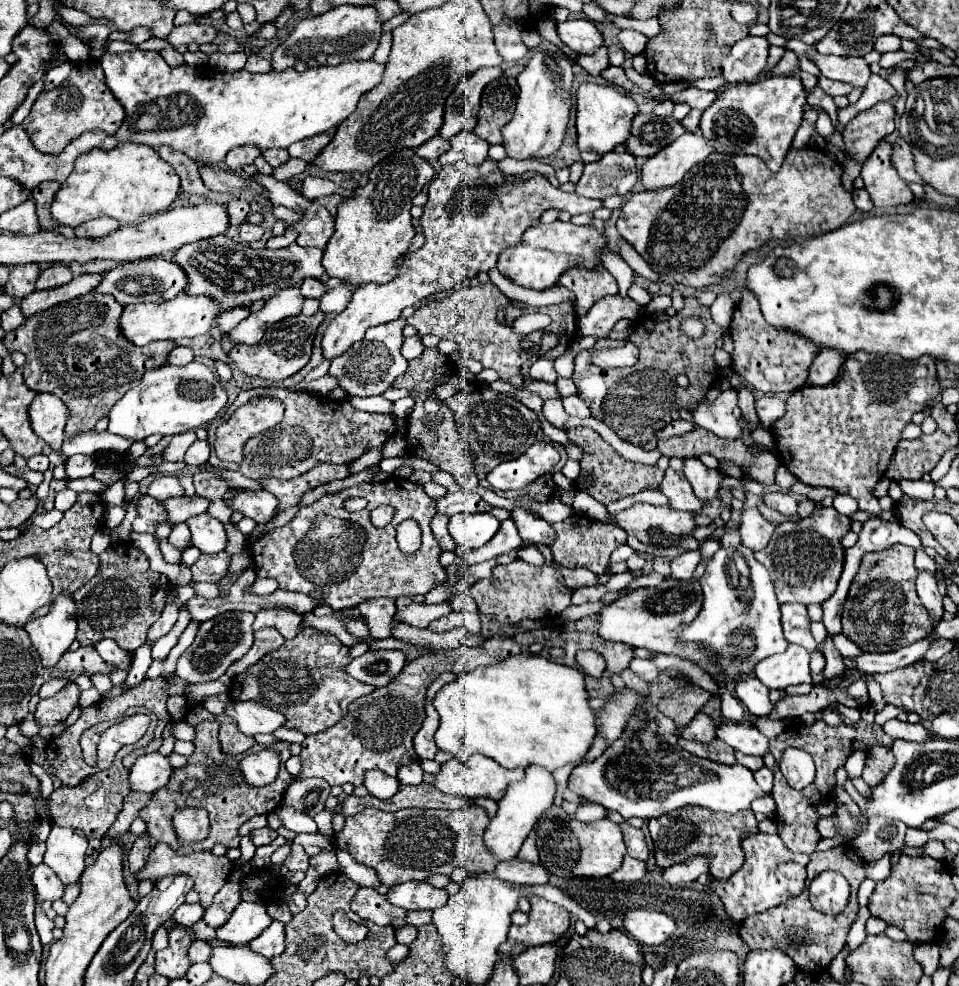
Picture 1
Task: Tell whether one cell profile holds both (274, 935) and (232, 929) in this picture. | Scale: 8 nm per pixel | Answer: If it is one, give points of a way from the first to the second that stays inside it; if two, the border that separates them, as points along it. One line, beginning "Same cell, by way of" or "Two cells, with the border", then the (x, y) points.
Two cells, with the border (248, 946), (249, 942), (252, 942), (255, 938), (258, 938), (274, 921)

